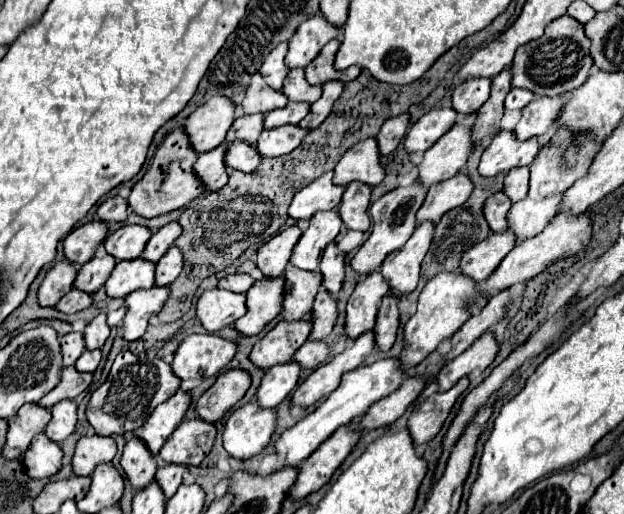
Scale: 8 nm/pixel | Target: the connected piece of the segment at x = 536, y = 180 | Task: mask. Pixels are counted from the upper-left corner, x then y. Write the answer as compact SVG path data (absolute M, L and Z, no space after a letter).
M563 128L557 130L555 136L551 138L551 142L539 150L535 162L531 164L529 196L525 200L513 204L507 214L509 230L515 234L517 242L523 242L523 240L543 232L543 228L549 224L549 220L557 214L557 208L561 204L565 190L569 190L575 180L585 176L597 150L599 150L599 144L589 134L573 136L571 132L565 132Z

